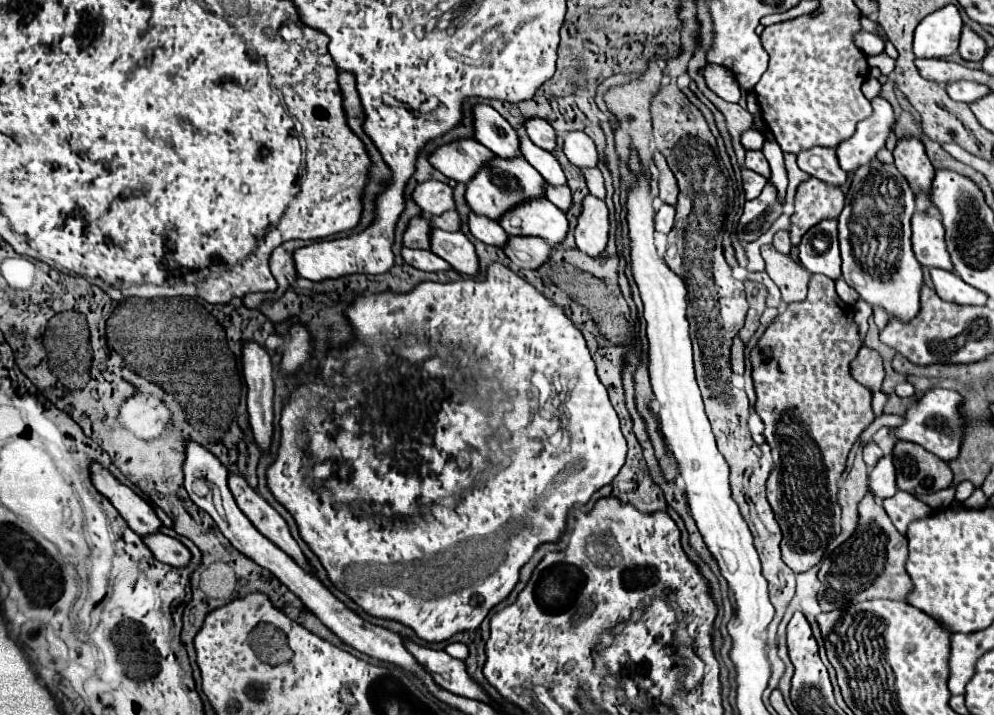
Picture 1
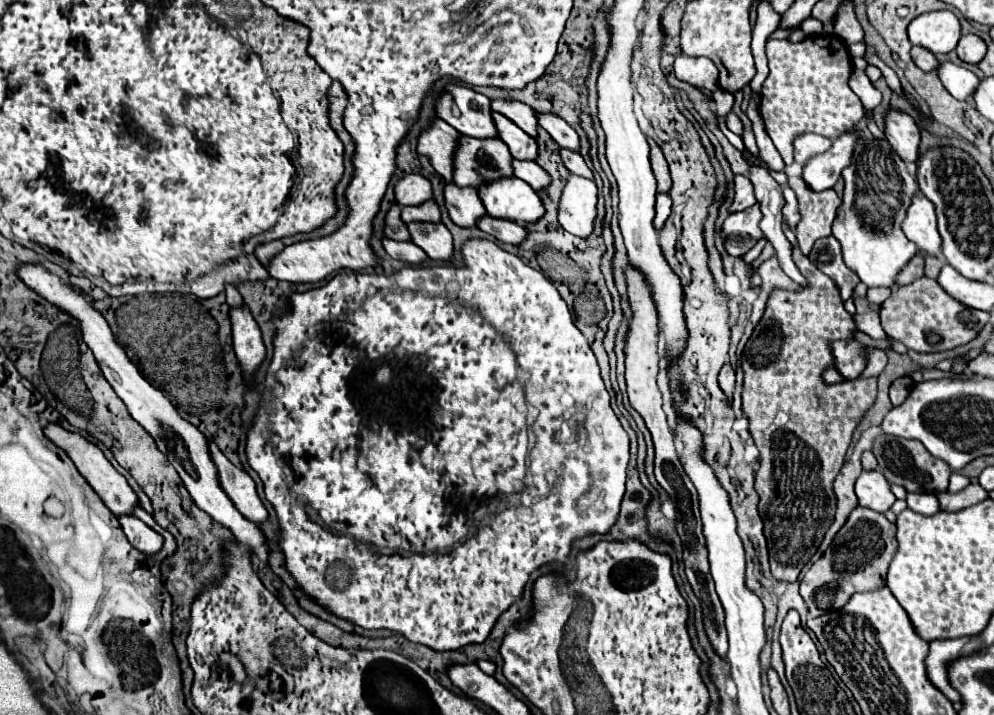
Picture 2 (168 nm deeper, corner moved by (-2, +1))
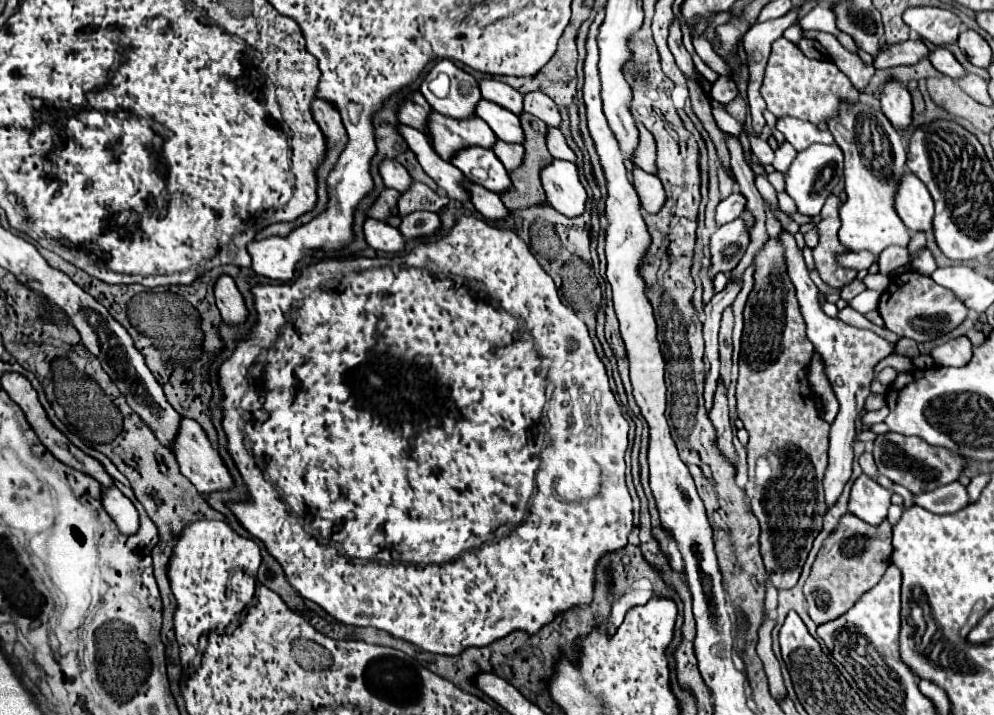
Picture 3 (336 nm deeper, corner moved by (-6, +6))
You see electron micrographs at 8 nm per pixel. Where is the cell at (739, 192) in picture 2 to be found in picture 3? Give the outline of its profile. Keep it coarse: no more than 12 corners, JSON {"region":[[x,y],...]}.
{"region":[[731,194],[719,202],[715,222],[733,222],[747,204],[745,196]]}

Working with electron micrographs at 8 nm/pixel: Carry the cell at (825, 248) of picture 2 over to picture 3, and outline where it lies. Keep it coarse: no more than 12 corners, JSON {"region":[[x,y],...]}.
{"region":[[867,250],[845,252],[839,264],[855,270],[867,270],[877,258]]}

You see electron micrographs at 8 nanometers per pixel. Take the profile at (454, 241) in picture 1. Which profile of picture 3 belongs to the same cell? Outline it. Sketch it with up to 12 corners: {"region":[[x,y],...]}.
{"region":[[411,212],[401,218],[405,238],[421,238],[441,226],[435,212]]}

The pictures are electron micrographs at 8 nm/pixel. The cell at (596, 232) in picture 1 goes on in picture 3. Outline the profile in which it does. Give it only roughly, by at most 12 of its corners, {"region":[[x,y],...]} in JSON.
{"region":[[573,162],[541,170],[545,200],[557,212],[583,214],[587,192]]}

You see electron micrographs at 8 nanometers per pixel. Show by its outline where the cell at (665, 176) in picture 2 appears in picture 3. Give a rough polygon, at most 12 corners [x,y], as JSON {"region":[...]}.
{"region":[[637,124],[639,144],[633,160],[641,170],[655,174],[655,140]]}

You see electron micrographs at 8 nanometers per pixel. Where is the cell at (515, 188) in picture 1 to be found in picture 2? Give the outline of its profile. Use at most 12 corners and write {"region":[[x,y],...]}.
{"region":[[463,137],[453,181],[479,191],[513,177],[501,139]]}

